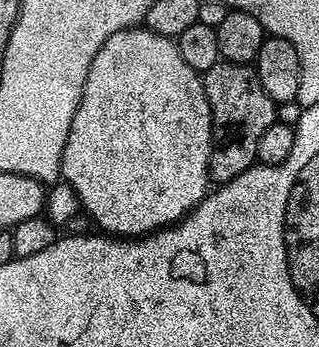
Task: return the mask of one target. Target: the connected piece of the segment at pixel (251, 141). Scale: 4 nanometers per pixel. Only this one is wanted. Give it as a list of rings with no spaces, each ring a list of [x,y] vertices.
[[[220,60],[216,66],[202,71],[205,96],[209,96],[213,149],[210,181],[222,184],[241,176],[257,162],[257,140],[261,132],[276,122],[277,103],[261,88],[259,77],[250,65]]]

